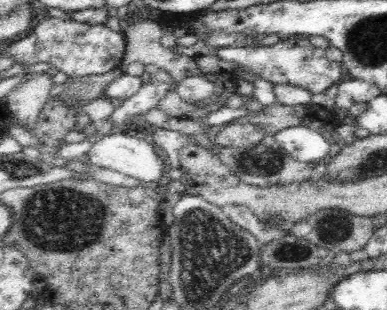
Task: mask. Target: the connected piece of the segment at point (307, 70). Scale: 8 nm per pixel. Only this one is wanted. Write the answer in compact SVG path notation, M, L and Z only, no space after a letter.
M291 36L267 47L224 47L215 51L219 60L235 62L273 84L295 85L313 94L324 93L345 78L344 68L325 57L325 50L311 45L307 37Z

